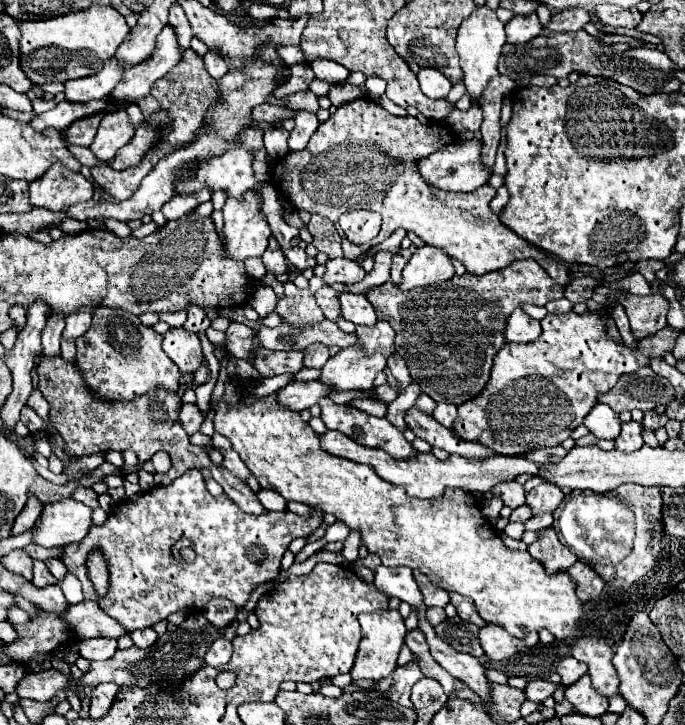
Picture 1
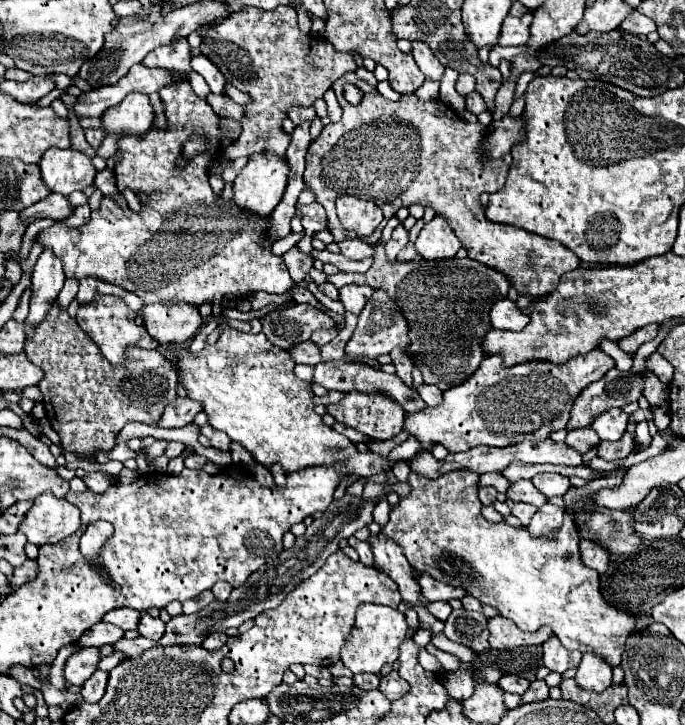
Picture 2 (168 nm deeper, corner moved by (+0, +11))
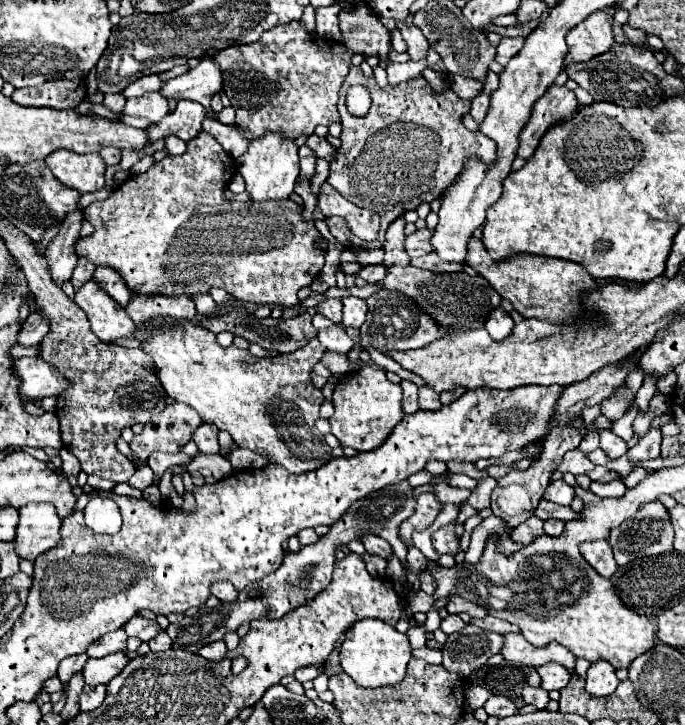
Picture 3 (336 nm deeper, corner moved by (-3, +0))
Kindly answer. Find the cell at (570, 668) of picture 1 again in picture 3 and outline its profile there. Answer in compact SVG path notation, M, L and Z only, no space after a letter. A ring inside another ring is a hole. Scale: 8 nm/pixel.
M545 664L537 668L539 676L541 676L541 688L545 690L561 690L567 686L571 674L561 666L561 664Z

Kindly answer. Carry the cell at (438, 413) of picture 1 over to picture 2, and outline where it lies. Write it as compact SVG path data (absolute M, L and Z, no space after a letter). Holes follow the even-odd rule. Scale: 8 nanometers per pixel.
M424 383L424 385L418 387L418 393L426 401L428 407L438 407L442 403L442 391L438 387L434 387L434 385Z

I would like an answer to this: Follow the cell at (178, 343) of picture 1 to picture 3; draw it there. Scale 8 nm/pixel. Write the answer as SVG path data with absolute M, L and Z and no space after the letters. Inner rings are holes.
M131 294L125 312L135 324L145 324L155 316L173 316L177 320L193 320L197 310L189 296L137 296Z

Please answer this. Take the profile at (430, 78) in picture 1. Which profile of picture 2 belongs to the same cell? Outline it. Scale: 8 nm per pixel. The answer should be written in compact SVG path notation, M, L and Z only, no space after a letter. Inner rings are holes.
M412 43L412 55L416 59L416 65L420 67L420 71L424 73L424 77L432 79L432 81L440 81L444 75L444 65L434 57L434 53L430 51L430 47L426 43Z

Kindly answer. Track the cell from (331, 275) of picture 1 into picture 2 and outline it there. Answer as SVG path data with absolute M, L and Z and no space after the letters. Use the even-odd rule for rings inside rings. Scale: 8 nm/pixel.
M346 239L338 247L340 247L340 253L344 257L354 259L354 261L360 261L364 257L372 257L372 253L374 253L374 249L370 245L366 245L366 243L362 243L360 239Z

